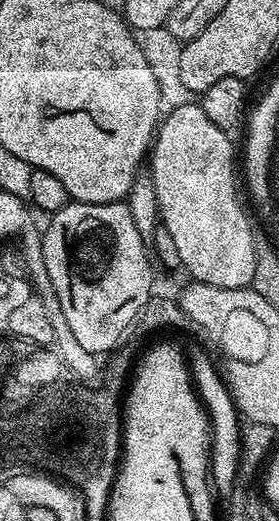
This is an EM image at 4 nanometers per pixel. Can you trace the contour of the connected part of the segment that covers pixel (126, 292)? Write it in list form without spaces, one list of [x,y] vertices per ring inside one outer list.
[[[68,202],[61,211],[54,213],[48,220],[51,221],[48,222],[47,228],[45,224],[41,232],[43,257],[45,270],[49,270],[49,282],[53,282],[57,302],[61,302],[61,314],[65,314],[69,330],[73,330],[77,342],[83,349],[96,354],[104,354],[103,352],[107,351],[110,353],[120,343],[118,340],[122,338],[123,331],[138,321],[139,312],[152,298],[152,261],[149,259],[148,245],[137,232],[132,215],[123,202],[114,204]]]

